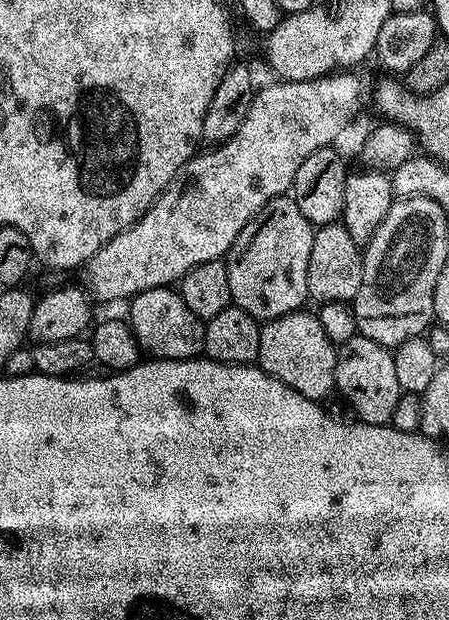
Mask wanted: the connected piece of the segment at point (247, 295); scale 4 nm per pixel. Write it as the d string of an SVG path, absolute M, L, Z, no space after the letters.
M281 196L267 202L252 217L250 224L242 228L236 242L228 249L226 261L233 303L257 320L281 318L301 309L309 301L306 272L310 268L310 248L314 248L315 235L312 222L298 212L298 204L294 204L291 197Z

